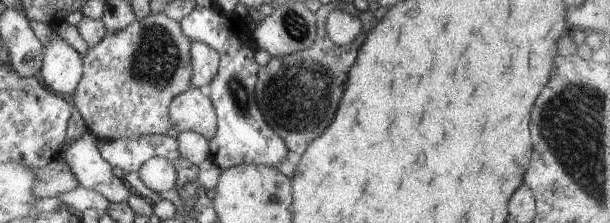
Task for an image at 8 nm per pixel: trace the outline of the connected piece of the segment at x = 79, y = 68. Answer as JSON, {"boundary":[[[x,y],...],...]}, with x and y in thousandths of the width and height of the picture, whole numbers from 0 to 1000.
{"boundary":[[[87,161],[72,206],[72,251],[62,345],[84,413],[115,435],[136,350],[136,247],[97,170]]]}

